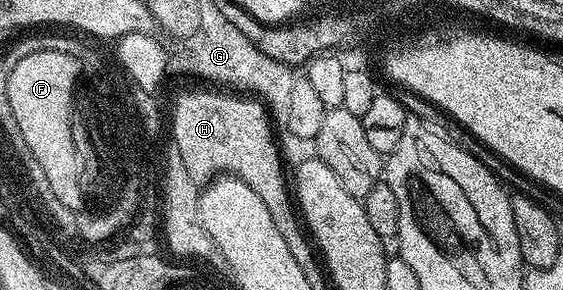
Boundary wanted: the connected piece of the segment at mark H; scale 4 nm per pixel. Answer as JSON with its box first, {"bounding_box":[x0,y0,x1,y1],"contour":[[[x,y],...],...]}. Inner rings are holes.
{"bounding_box":[170,92,308,252],"contour":[[[197,92],[189,94],[176,100],[175,107],[171,110],[171,135],[170,141],[177,144],[177,152],[181,152],[181,164],[185,164],[185,172],[189,172],[189,176],[198,184],[206,184],[216,177],[220,172],[230,172],[234,177],[240,178],[245,184],[249,184],[249,188],[253,188],[253,192],[257,192],[257,196],[261,196],[261,200],[265,203],[265,208],[269,208],[269,216],[273,216],[273,224],[277,224],[277,232],[281,232],[281,236],[285,236],[285,244],[289,244],[289,252],[295,251],[297,242],[308,242],[308,235],[305,233],[304,227],[301,225],[300,215],[297,213],[296,203],[293,201],[292,191],[289,189],[289,178],[283,175],[283,162],[279,159],[279,146],[275,143],[275,134],[271,131],[273,127],[272,119],[269,117],[269,111],[262,101],[256,100],[251,96],[232,96],[227,92]]]}

